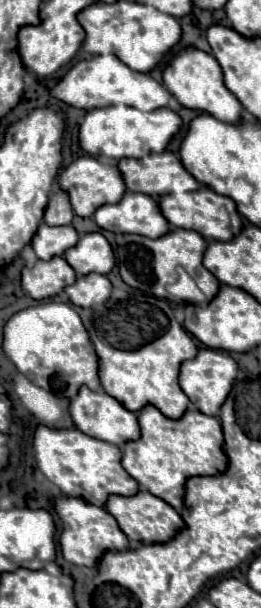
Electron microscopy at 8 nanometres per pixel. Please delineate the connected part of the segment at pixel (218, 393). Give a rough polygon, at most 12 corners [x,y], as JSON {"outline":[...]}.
{"outline":[[218,349],[182,363],[180,387],[218,417],[238,363]]}

